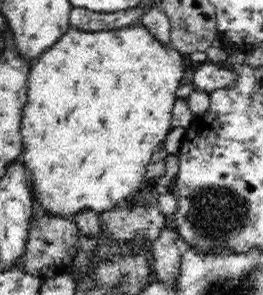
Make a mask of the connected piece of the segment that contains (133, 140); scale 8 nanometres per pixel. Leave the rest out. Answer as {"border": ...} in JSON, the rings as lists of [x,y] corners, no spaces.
{"border":[[[135,23],[122,30],[104,31],[104,32],[84,32],[77,28],[70,27],[69,31],[46,52],[37,58],[30,66],[27,80],[27,104],[23,108],[23,164],[29,168],[31,180],[30,189],[32,199],[40,206],[40,210],[52,214],[52,216],[61,216],[71,218],[81,210],[92,210],[97,214],[107,212],[113,208],[119,200],[128,198],[135,190],[138,190],[145,177],[145,170],[149,166],[151,157],[157,144],[163,142],[171,131],[172,110],[177,90],[183,76],[183,58],[177,49],[161,45],[161,41],[153,37],[143,25]]]}

